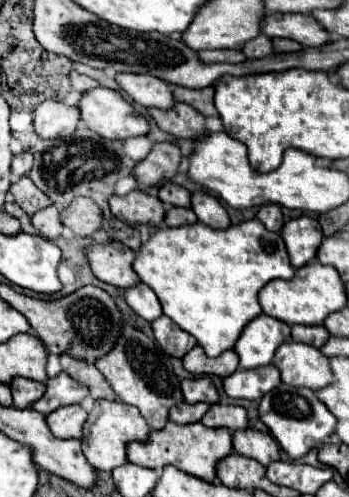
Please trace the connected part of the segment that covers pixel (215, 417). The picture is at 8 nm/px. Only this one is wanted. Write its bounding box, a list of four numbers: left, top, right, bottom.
[201,404,247,430]

